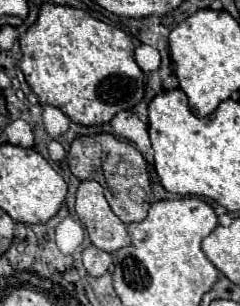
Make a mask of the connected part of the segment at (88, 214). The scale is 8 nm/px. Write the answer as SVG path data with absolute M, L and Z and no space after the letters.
M81 181L77 189L75 213L85 225L95 247L115 253L117 249L129 245L125 223L111 211L103 195L103 187L97 181Z

